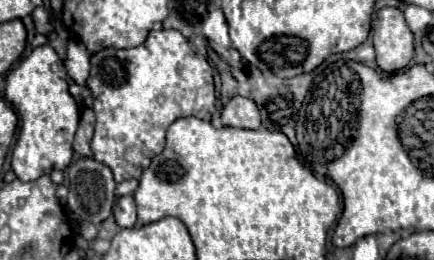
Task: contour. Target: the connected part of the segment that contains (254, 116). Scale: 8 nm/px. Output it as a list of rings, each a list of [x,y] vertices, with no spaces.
[[[232,97],[228,105],[222,109],[222,125],[242,127],[242,129],[258,129],[260,127],[260,111],[254,101],[246,97]]]

